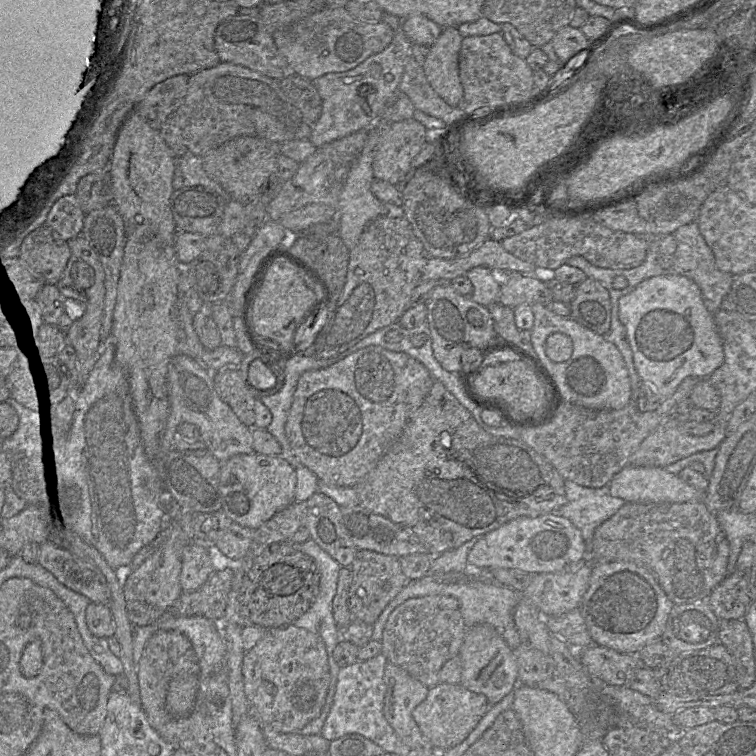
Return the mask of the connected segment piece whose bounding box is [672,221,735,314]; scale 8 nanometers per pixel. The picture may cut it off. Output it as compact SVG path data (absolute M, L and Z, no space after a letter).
M695 221L679 227L673 232L673 235L676 239L677 248L674 253L672 271L693 280L701 291L707 310L711 314L715 314L720 310L721 302L728 294L735 276L722 272L716 267L714 254L701 235Z

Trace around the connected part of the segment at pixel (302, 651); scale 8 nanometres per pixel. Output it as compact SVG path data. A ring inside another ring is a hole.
M294 624L263 629L256 645L242 660L244 693L255 718L276 731L299 732L318 717L325 704L330 668L323 639Z

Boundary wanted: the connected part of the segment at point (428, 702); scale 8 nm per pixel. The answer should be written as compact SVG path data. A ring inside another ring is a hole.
M438 682L412 712L423 736L433 747L447 750L461 743L491 707L487 697L468 690L462 684Z

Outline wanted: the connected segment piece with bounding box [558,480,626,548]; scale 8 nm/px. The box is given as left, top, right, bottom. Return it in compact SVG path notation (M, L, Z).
M565 480L566 503L558 514L577 527L588 548L595 530L613 516L626 502L610 494L609 486L588 488L571 480Z

